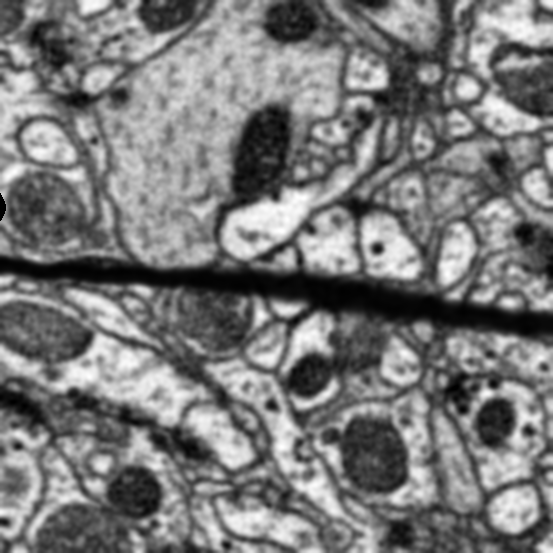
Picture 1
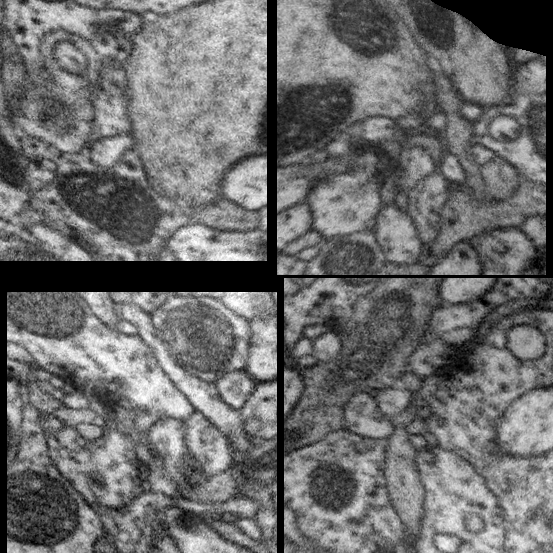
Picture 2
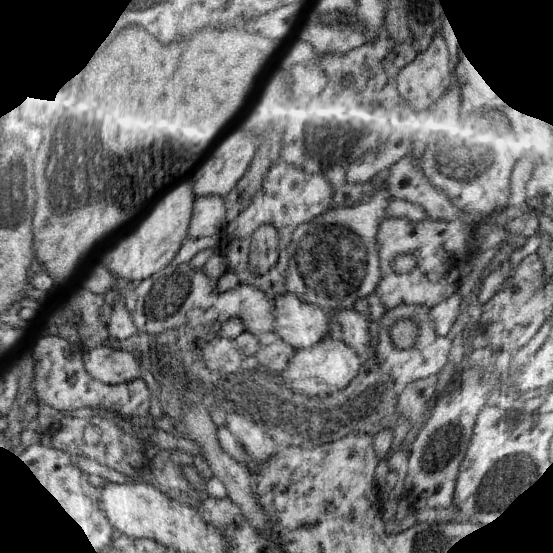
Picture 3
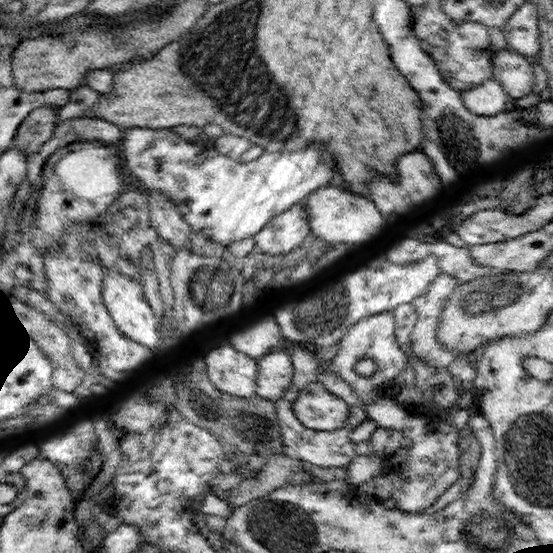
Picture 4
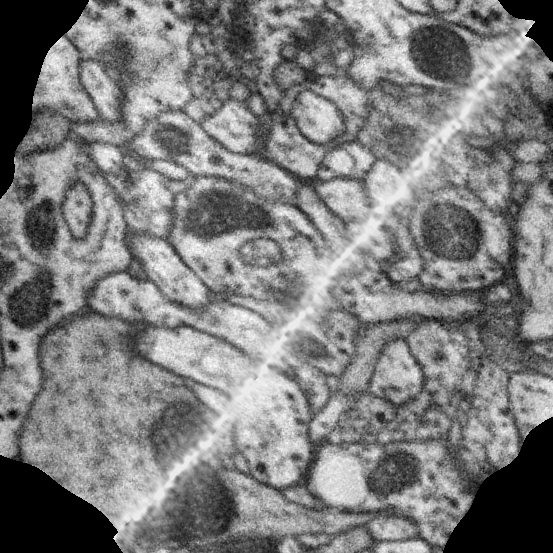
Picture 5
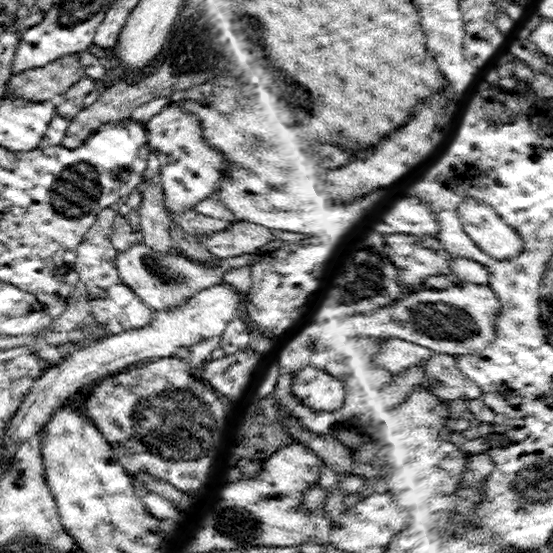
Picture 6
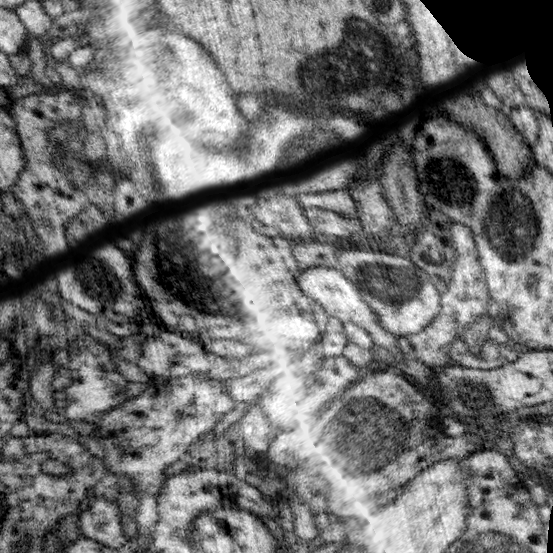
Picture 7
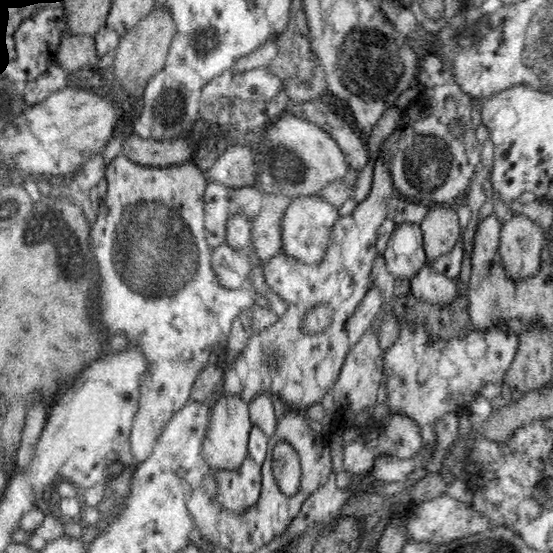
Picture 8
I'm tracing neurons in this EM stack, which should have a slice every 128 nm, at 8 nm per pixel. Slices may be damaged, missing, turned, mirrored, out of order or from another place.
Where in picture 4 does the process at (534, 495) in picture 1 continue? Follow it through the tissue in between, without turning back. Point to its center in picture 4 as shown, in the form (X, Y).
(37, 552)

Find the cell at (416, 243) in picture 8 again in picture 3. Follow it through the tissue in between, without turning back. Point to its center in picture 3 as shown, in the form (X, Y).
(299, 324)

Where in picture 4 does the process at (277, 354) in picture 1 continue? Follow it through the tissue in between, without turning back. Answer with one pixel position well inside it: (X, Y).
(273, 373)

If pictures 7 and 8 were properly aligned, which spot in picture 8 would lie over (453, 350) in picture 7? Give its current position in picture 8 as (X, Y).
(323, 88)

